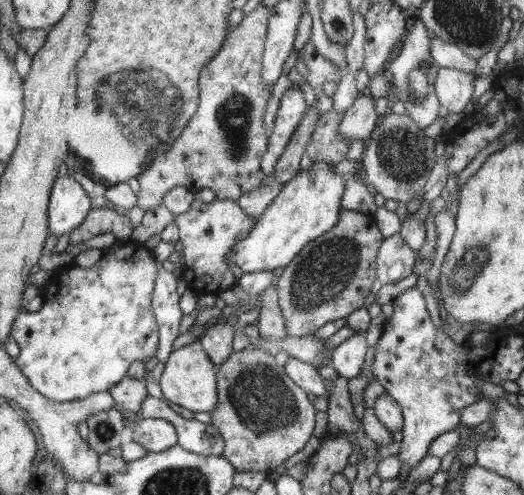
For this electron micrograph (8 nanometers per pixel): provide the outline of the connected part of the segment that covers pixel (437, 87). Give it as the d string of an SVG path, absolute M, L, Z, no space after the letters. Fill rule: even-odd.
M441 67L437 69L432 91L445 112L462 113L466 104L473 99L474 80L475 77L464 70Z

